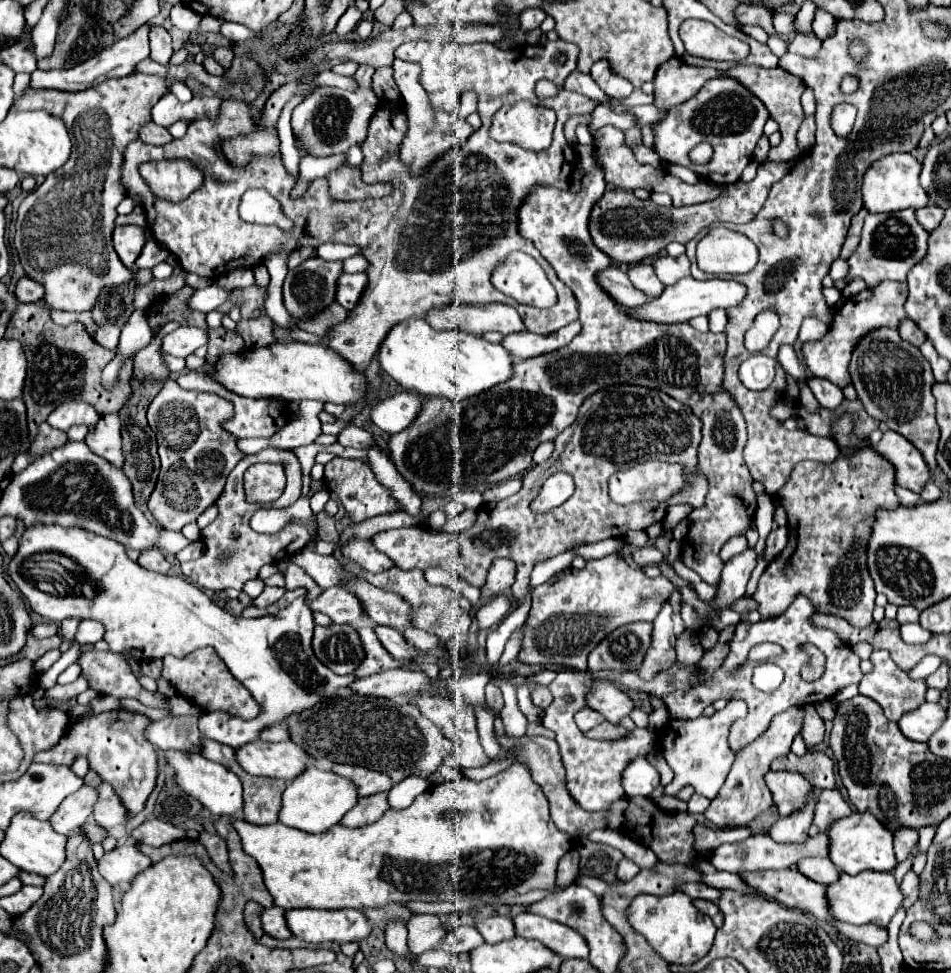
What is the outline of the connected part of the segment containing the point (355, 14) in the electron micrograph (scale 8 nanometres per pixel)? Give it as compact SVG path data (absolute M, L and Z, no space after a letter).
M350 6L339 19L334 31L341 37L345 36L356 28L359 21L362 19L362 15L363 13L359 11L359 9Z

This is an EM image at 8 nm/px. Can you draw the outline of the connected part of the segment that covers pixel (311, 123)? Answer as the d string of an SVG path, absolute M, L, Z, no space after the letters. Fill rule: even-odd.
M359 67L357 73L353 75L353 79L357 81L357 89L353 93L345 93L349 101L345 101L347 109L349 111L339 111L335 115L329 115L329 93L326 93L324 89L318 87L307 95L293 111L293 119L291 119L291 127L293 127L293 135L295 135L295 141L299 143L299 147L309 153L309 155L315 155L315 157L327 157L327 155L337 155L337 153L347 153L349 147L353 145L361 145L367 137L367 123L371 121L373 113L375 113L375 107L379 105L377 103L377 97L373 93L373 87L371 87L371 77L373 77L375 69L371 67ZM322 95L325 97L322 98ZM323 100L323 105L321 101ZM331 117L337 117L337 119L331 119Z

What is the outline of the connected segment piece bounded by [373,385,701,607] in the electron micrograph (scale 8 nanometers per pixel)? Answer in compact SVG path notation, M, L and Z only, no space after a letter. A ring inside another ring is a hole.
M617 385L611 391L601 389L583 401L579 415L575 419L575 425L573 425L573 433L571 433L571 427L561 432L553 441L554 451L551 457L543 462L543 465L536 465L535 469L527 471L527 475L523 477L521 491L517 495L511 495L511 497L499 501L499 503L487 503L487 505L479 507L477 521L471 529L467 529L459 535L451 535L445 531L431 531L427 527L415 525L415 527L381 531L373 537L373 545L381 553L385 553L389 559L393 559L399 569L415 569L417 567L417 569L425 571L429 567L441 567L445 571L457 573L459 577L467 579L467 583L471 583L473 587L483 587L487 571L497 557L513 559L517 563L517 579L511 587L511 597L513 597L515 605L519 607L529 593L529 581L531 581L531 571L533 571L535 563L551 559L559 553L565 553L567 549L571 549L575 545L595 543L595 541L603 541L609 537L621 537L627 531L645 531L649 525L659 523L665 517L667 507L663 507L661 503L653 503L653 501L633 503L631 507L615 505L607 495L607 481L613 473L617 473L621 469L629 469L635 463L643 463L649 457L661 459L667 463L693 465L693 461L689 461L689 459L695 459L699 441L701 441L701 419L687 405L665 395L663 391L637 387L637 385ZM561 469L575 477L575 493L573 493L573 497L569 497L563 503L563 515L533 515L533 509L529 505L539 495L543 481Z

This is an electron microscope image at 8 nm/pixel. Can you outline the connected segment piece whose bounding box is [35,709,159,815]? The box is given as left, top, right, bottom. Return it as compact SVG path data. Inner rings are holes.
M125 709L99 713L91 719L71 723L63 739L45 753L35 757L37 763L53 763L53 765L71 765L79 755L89 759L89 767L101 775L103 781L111 783L115 793L123 799L123 805L131 815L141 813L145 809L145 801L155 789L159 775L159 761L155 747L145 739L145 729L151 723L145 715L131 713Z

